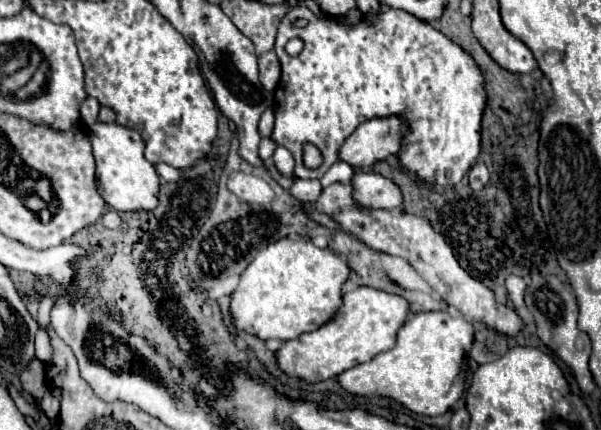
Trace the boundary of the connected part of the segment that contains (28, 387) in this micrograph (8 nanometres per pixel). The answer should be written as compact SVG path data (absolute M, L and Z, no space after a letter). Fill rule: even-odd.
M37 358L21 374L21 392L31 394L35 402L39 402L43 398L43 392L45 392L45 364L41 364Z

